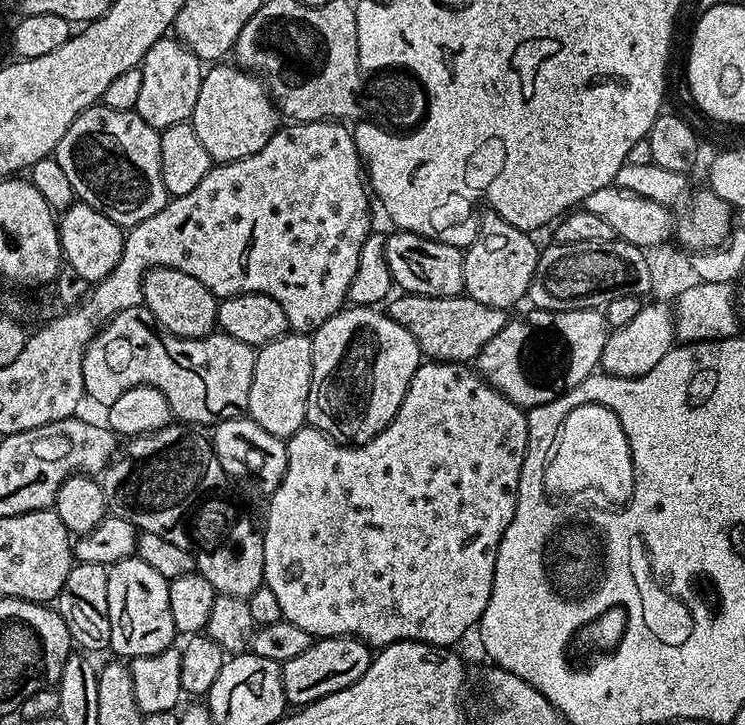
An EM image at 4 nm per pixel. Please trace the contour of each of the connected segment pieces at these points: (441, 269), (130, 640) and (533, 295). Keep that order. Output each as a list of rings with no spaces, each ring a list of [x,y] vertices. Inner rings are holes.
[[[399,230],[393,233],[384,241],[384,257],[397,289],[419,296],[458,296],[464,292],[464,252],[461,249],[422,234]]]
[[[137,555],[128,556],[108,568],[106,590],[110,598],[110,648],[120,655],[117,657],[153,656],[173,647],[175,640],[172,639],[177,639],[178,633],[174,626],[174,617],[170,614],[170,590],[168,580],[162,578],[158,570],[146,566],[146,562],[142,562]]]
[[[617,238],[610,242],[549,244],[548,249],[540,252],[534,278],[528,287],[526,300],[532,303],[533,309],[541,312],[587,308],[600,310],[616,298],[644,298],[652,291],[650,271],[644,257],[645,249],[630,242]]]

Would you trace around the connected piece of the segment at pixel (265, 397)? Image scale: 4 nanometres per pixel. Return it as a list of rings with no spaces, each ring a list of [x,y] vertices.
[[[289,331],[274,342],[264,345],[256,353],[254,378],[250,382],[247,419],[258,422],[262,430],[281,438],[293,436],[305,427],[308,415],[308,395],[314,370],[311,335]]]

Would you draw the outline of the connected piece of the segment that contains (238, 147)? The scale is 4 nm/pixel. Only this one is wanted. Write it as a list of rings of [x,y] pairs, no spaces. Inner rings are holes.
[[[220,62],[205,71],[190,123],[194,134],[198,134],[198,142],[206,146],[206,154],[210,154],[213,162],[229,164],[258,154],[281,127],[282,116],[268,89],[257,77],[235,63]]]

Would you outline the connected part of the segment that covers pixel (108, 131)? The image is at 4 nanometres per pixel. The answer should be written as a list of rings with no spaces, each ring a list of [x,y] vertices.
[[[93,106],[74,118],[70,130],[62,134],[54,153],[54,161],[60,167],[64,180],[76,191],[75,199],[89,204],[94,210],[106,214],[110,222],[127,230],[138,222],[146,222],[169,202],[166,182],[162,182],[162,146],[160,132],[150,126],[135,110],[110,110],[103,106]]]

